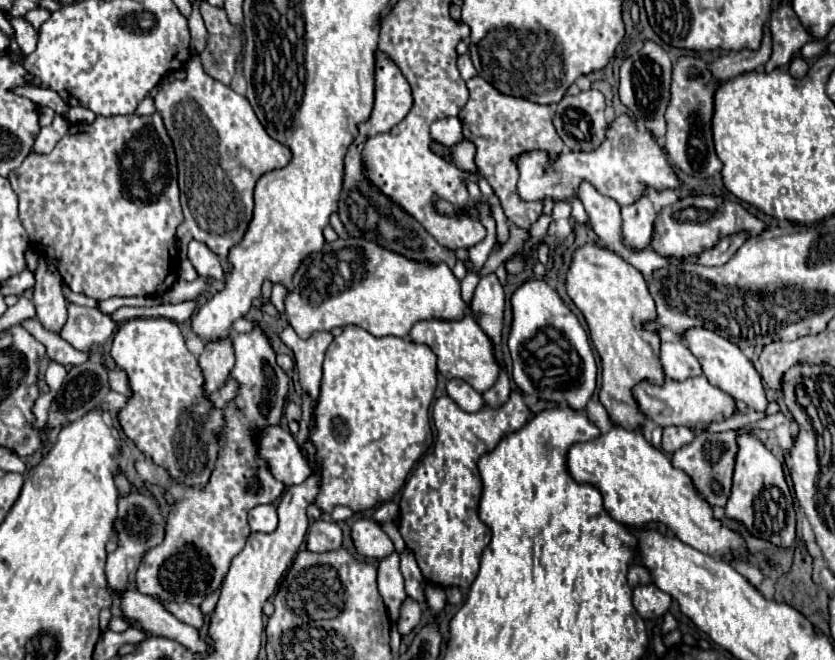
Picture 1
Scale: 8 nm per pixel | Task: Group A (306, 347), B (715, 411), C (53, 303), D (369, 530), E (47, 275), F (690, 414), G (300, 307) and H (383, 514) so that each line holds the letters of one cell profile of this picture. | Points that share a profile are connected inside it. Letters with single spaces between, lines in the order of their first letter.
A
B F
C E
D
G
H

